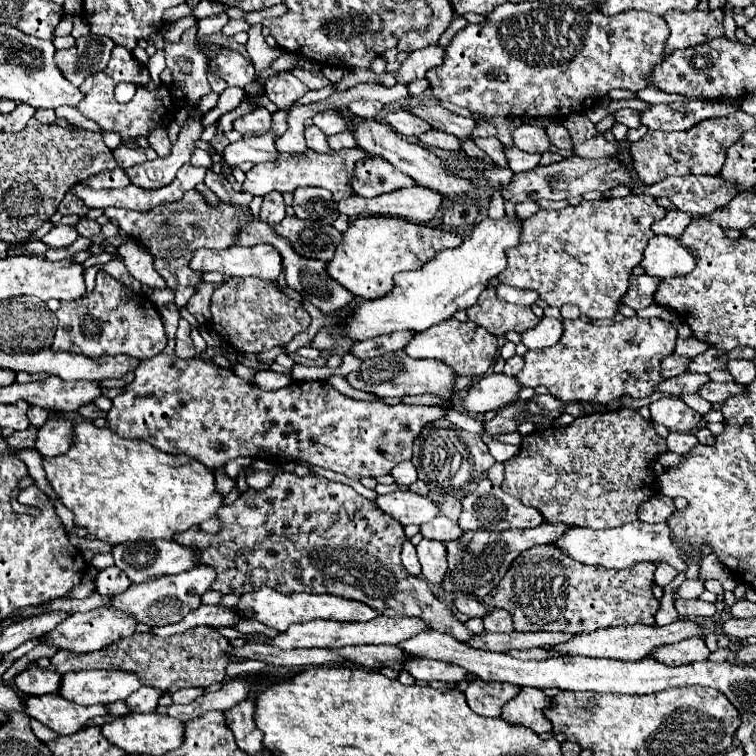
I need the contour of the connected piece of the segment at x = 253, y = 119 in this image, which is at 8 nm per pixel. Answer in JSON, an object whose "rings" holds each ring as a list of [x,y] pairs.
{"rings":[[[255,107],[255,111],[235,119],[233,127],[239,133],[267,133],[271,129],[271,113],[265,107]]]}

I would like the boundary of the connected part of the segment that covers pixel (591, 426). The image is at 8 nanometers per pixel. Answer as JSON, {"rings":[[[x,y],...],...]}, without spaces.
{"rings":[[[597,411],[575,419],[571,425],[537,429],[531,435],[523,437],[519,455],[503,463],[505,479],[501,483],[501,489],[521,503],[539,509],[543,519],[553,525],[589,525],[593,529],[619,527],[639,519],[639,505],[649,501],[651,495],[659,493],[659,479],[651,469],[651,463],[667,451],[669,449],[665,439],[659,437],[651,421],[643,419],[637,411]]]}

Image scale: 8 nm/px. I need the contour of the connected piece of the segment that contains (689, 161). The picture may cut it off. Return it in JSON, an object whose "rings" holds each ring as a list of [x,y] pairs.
{"rings":[[[745,111],[727,117],[705,119],[687,131],[647,131],[639,141],[631,143],[633,175],[643,185],[653,185],[671,175],[717,175],[725,163],[727,149],[753,127],[755,119]]]}

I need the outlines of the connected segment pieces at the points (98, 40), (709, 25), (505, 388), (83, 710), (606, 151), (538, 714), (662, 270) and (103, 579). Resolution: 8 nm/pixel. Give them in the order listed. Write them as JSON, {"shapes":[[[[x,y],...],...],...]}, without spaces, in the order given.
{"shapes":[[[[85,35],[75,41],[69,49],[55,51],[55,65],[67,81],[79,87],[89,75],[103,71],[109,63],[109,55],[115,43],[103,35]]],[[[723,9],[715,11],[669,11],[663,15],[669,25],[669,39],[663,55],[669,57],[677,49],[689,49],[723,37]]],[[[485,375],[471,385],[465,399],[461,401],[461,407],[469,413],[487,413],[487,411],[499,411],[501,407],[513,403],[519,395],[521,387],[515,383],[515,377],[507,375]]],[[[59,693],[27,697],[23,699],[23,709],[29,717],[37,719],[39,723],[47,725],[59,735],[73,735],[77,733],[89,719],[97,715],[107,715],[103,705],[89,705],[81,707],[77,703],[65,701]]],[[[573,115],[563,121],[569,129],[573,141],[573,155],[583,159],[601,159],[611,157],[617,151],[617,143],[605,141],[603,135],[595,131],[595,125],[589,121],[587,115]]],[[[523,687],[511,703],[505,703],[501,709],[501,719],[509,725],[523,725],[533,731],[549,733],[551,723],[545,719],[543,709],[551,703],[551,697],[543,695],[543,691],[533,687]]],[[[657,235],[651,237],[639,265],[643,267],[645,275],[669,279],[677,275],[687,275],[695,267],[695,257],[687,249],[683,249],[679,239]]],[[[107,567],[103,571],[99,571],[97,575],[97,593],[99,595],[117,595],[117,593],[123,593],[131,581],[127,579],[127,575],[123,571],[119,571],[119,567]]]]}

